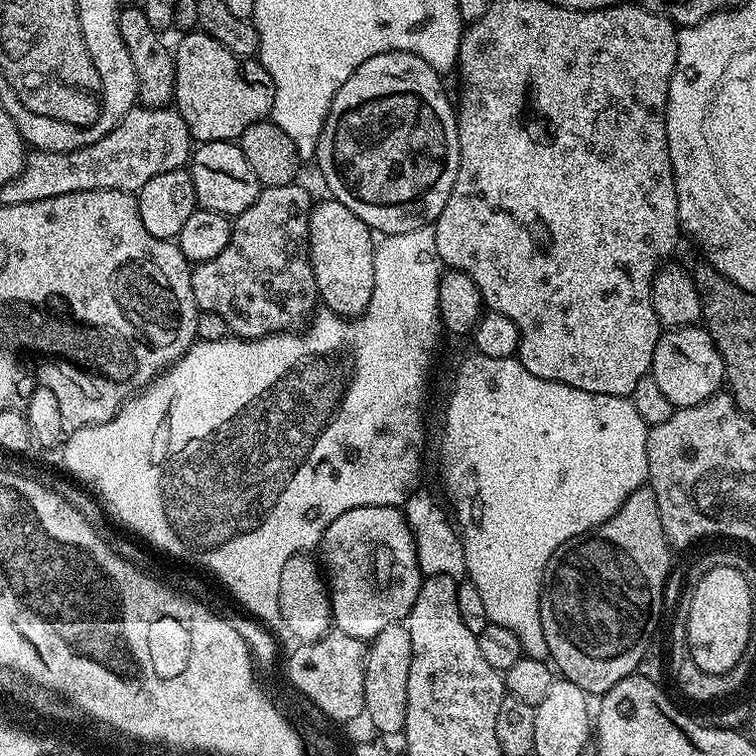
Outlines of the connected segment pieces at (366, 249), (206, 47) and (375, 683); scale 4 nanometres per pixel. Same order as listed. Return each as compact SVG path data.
M331 198L317 199L308 216L308 257L314 270L316 294L322 301L323 307L327 311L345 318L362 316L374 290L376 253L374 251L374 233L368 224L362 222L362 218L358 218L358 214L354 214L354 210L342 206L342 202Z
M193 30L189 36L182 37L180 45L175 45L174 55L176 57L174 107L182 114L188 131L197 141L239 141L246 126L265 119L271 113L276 91L272 85L270 74L261 66L259 59L238 57L230 50L226 50L226 46L222 46L222 42L218 42L212 36L199 30Z
M401 622L386 626L386 630L382 630L376 637L367 645L368 659L364 662L364 710L367 719L372 719L372 724L380 732L385 732L386 735L392 736L403 733L404 723L406 722L406 678L410 678L410 662L412 661L412 647L410 646L410 630L407 623Z

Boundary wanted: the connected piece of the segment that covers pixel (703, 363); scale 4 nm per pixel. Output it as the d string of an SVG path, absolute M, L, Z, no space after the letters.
M700 326L670 328L661 331L658 346L654 346L650 375L662 394L670 398L673 409L694 406L716 395L725 383L724 363L714 346L711 336Z

